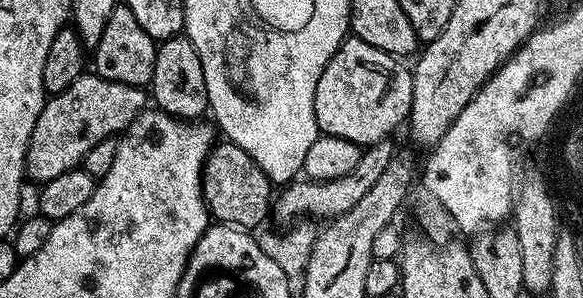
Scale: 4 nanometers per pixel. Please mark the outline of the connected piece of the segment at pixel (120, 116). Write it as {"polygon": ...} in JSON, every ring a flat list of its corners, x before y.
{"polygon":[[84,74,69,86,69,90,61,90,54,93,44,104,41,110,41,118,37,118,37,126,33,126,33,138,29,138,27,147,26,175,38,182,46,182,57,178,58,175,82,165,85,154,92,146,97,146,110,136,118,137,137,118,139,113,148,107,149,96,144,89,137,86,129,86,121,82,109,82,105,78,94,74]]}

